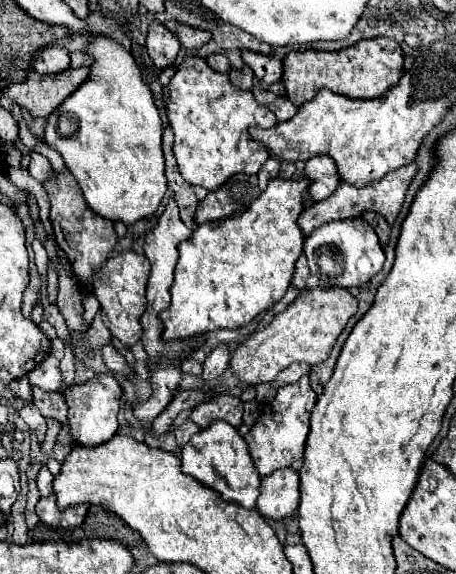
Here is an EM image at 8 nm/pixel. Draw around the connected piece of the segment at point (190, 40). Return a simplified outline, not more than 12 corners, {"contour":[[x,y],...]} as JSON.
{"contour":[[178,21],[166,27],[178,35],[182,47],[206,45],[212,35]]}

